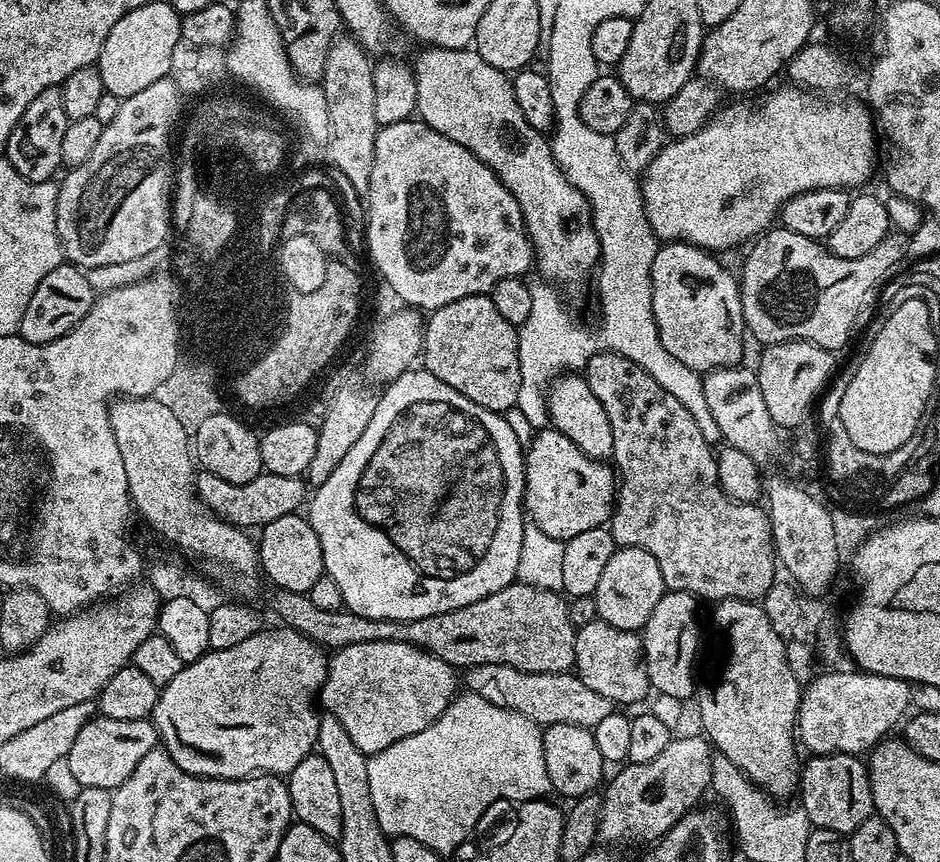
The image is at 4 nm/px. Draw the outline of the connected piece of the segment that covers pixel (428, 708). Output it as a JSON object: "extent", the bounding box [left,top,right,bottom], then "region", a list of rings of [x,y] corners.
{"extent":[322,642,458,757],"region":[[[358,642],[354,646],[339,649],[328,661],[328,674],[324,677],[322,700],[328,703],[327,711],[338,722],[342,722],[346,734],[350,734],[350,742],[358,746],[364,755],[369,757],[378,750],[386,750],[394,746],[394,742],[402,742],[402,738],[410,738],[410,734],[418,734],[433,724],[446,710],[446,706],[458,695],[458,672],[451,664],[442,662],[434,654],[421,648],[415,648],[406,642]]]}

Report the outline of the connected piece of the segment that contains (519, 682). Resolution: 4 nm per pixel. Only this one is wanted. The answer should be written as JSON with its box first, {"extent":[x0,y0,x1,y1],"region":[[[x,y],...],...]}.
{"extent":[462,664,614,729],"region":[[[479,664],[467,669],[462,680],[468,683],[467,691],[473,696],[486,698],[494,706],[514,710],[541,726],[550,724],[569,724],[594,729],[606,714],[614,710],[614,705],[602,694],[590,690],[586,682],[572,672],[547,672],[534,674],[526,670],[514,670],[514,666],[501,664]]]}

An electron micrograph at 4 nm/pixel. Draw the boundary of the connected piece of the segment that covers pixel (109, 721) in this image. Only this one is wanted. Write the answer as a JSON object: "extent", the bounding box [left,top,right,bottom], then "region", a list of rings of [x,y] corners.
{"extent":[67,715,157,790],"region":[[[97,715],[78,730],[78,738],[74,738],[67,760],[81,788],[115,790],[119,784],[126,782],[126,778],[130,778],[130,774],[134,774],[134,766],[138,766],[138,762],[142,762],[142,758],[146,758],[157,744],[156,725],[151,719],[127,720]]]}

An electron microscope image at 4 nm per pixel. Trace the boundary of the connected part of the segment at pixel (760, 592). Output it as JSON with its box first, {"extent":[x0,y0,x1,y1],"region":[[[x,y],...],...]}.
{"extent":[586,352,778,601],"region":[[[595,352],[588,360],[586,379],[590,390],[594,390],[594,398],[598,398],[598,402],[602,402],[602,410],[606,410],[606,418],[610,418],[610,430],[614,434],[614,450],[611,459],[616,460],[614,472],[618,477],[618,487],[610,517],[610,531],[616,545],[622,548],[641,548],[646,550],[646,554],[654,557],[654,562],[658,562],[658,570],[662,570],[664,587],[667,591],[689,592],[691,596],[697,597],[701,601],[763,601],[765,594],[770,590],[770,586],[777,583],[778,580],[778,576],[776,576],[776,568],[778,572],[776,548],[772,545],[772,523],[767,511],[759,503],[738,502],[727,496],[722,490],[718,478],[718,466],[716,465],[717,453],[710,441],[702,438],[702,430],[698,430],[698,422],[694,422],[690,410],[686,410],[686,406],[682,406],[682,402],[678,402],[678,398],[674,398],[674,394],[662,390],[662,386],[658,386],[658,382],[654,382],[654,378],[650,378],[650,374],[646,374],[646,370],[642,366],[630,362],[630,358],[626,358],[617,352]]]}

